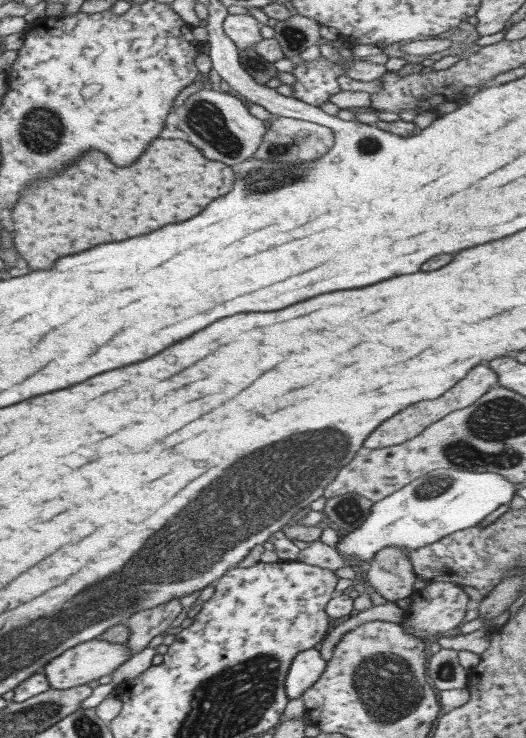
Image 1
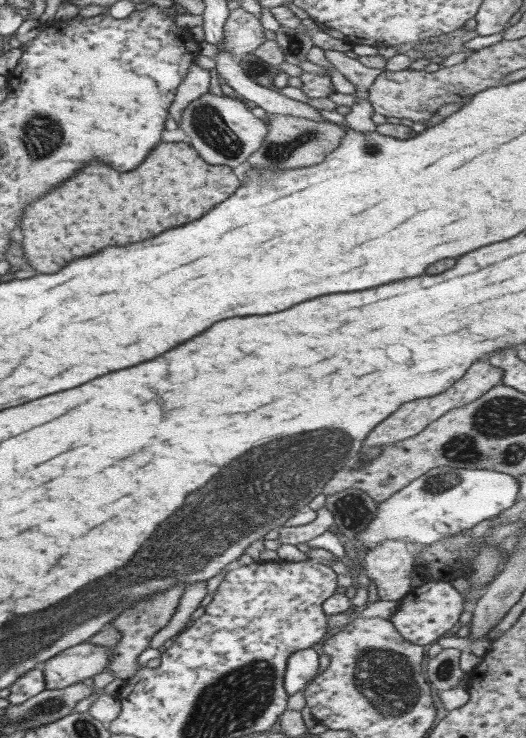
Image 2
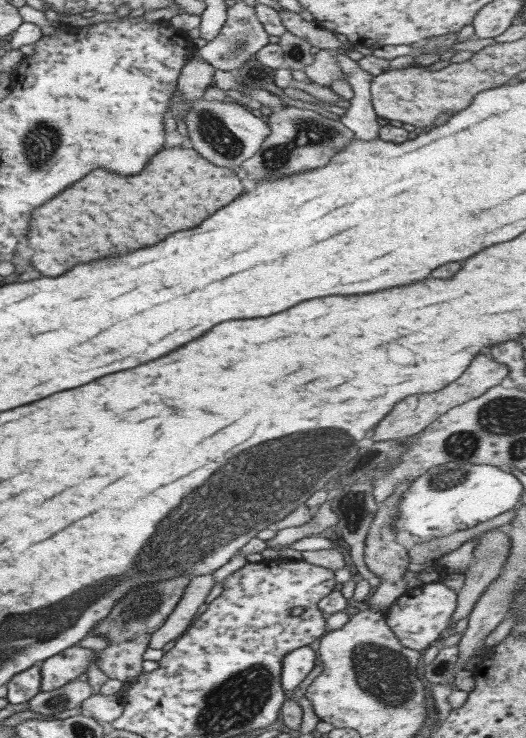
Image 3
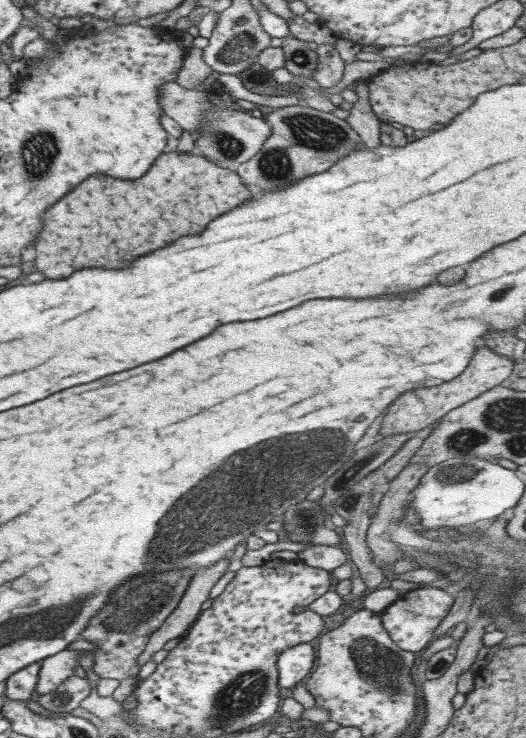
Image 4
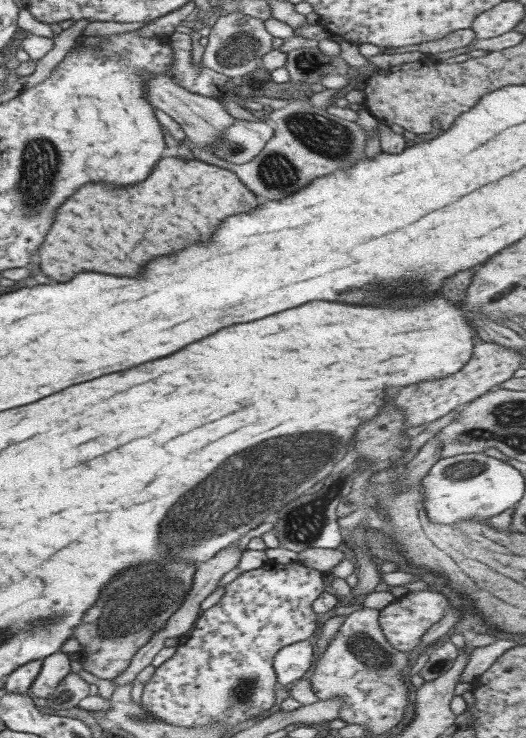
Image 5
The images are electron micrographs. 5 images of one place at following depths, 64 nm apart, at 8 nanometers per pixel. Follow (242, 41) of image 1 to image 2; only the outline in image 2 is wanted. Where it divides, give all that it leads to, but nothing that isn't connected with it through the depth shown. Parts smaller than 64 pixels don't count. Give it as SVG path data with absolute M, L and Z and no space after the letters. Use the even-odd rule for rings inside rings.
M237 7L228 12L222 26L223 40L220 44L200 43L197 54L211 60L219 51L229 51L235 62L239 62L244 54L251 53L257 45L265 41L260 20L244 9Z

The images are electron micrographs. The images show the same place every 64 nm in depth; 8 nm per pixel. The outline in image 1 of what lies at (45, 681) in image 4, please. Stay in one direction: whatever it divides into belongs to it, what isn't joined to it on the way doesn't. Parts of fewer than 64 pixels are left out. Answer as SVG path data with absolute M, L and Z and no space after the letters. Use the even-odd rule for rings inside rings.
M91 639L76 644L49 660L43 667L42 672L51 688L65 690L82 684L85 685L87 682L93 682L101 676L111 676L112 672L119 668L123 662L129 660L131 656L132 652L125 643L114 644L105 640Z

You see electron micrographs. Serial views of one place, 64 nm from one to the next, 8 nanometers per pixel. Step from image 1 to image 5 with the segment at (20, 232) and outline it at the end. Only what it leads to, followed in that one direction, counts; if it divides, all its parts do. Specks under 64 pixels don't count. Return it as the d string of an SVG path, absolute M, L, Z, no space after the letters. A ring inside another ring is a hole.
M161 157L147 180L127 188L111 188L111 184L87 184L71 194L57 210L55 224L39 246L40 272L55 282L67 282L77 272L101 272L115 276L135 276L139 268L155 256L171 254L191 242L203 242L225 216L250 211L257 206L255 195L230 170L198 159Z

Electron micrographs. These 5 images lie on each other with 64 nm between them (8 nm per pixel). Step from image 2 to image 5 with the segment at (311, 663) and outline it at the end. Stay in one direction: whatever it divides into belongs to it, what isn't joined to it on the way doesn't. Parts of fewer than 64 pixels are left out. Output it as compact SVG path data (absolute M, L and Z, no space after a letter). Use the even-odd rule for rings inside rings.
M300 640L280 648L273 656L272 667L280 685L291 686L307 672L313 660L309 640Z

